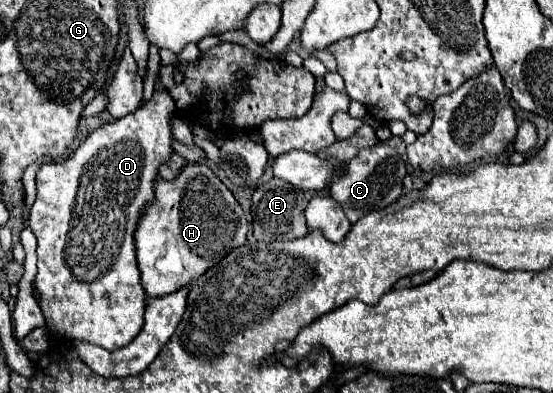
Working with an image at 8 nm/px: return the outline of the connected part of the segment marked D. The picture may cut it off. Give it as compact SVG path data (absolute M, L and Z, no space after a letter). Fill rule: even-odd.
M153 93L153 99L135 113L95 129L67 161L49 163L37 171L37 199L29 215L29 227L37 237L37 301L47 325L66 340L89 341L113 351L133 341L143 327L145 291L139 283L133 233L141 211L153 201L157 167L173 153L169 121L175 113L177 107L169 93Z

